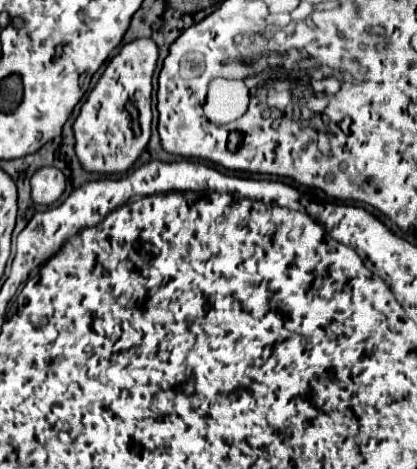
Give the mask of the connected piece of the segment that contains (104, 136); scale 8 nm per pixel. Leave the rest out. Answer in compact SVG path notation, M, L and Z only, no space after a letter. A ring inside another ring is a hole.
M136 39L120 49L108 63L104 75L84 101L74 121L74 151L80 165L90 173L124 173L128 171L150 139L152 111L152 73L156 69L158 47L152 39ZM112 131L112 133L110 133ZM94 167L94 169L92 169Z

